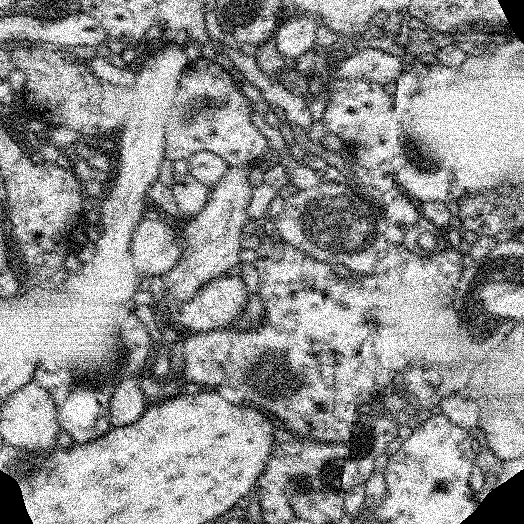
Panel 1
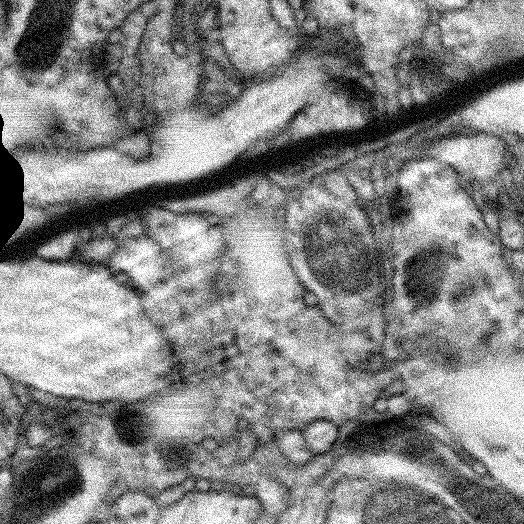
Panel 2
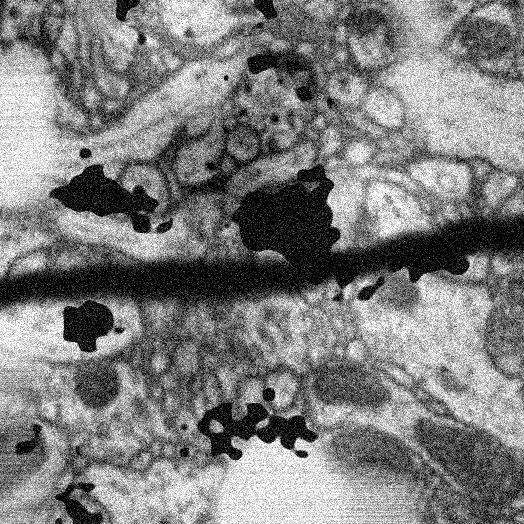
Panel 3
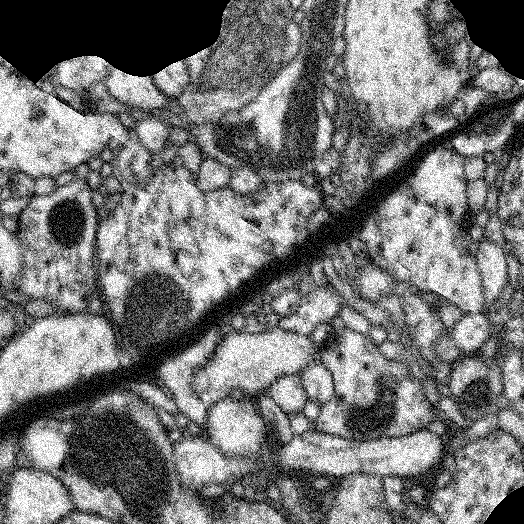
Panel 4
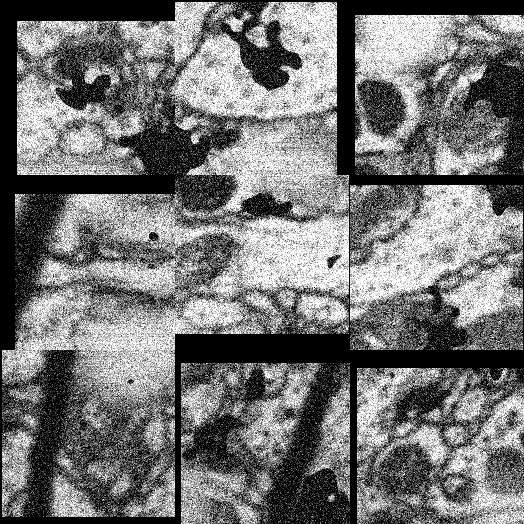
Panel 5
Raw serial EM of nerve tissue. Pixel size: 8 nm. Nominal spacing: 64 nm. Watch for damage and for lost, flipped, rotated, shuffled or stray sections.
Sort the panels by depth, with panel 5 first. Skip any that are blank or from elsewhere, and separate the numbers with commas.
5, 3, 2, 1, 4

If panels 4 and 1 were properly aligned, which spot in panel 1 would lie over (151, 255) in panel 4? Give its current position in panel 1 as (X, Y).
(330, 387)

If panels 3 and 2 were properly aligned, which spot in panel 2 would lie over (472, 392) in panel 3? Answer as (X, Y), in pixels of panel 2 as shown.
(512, 453)

